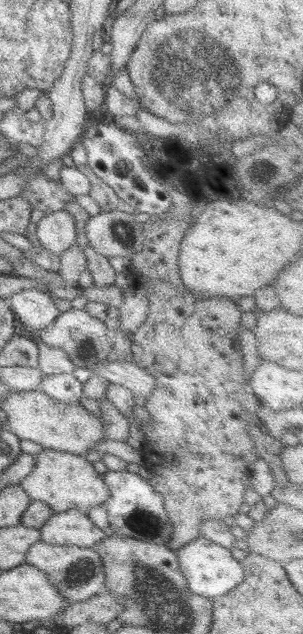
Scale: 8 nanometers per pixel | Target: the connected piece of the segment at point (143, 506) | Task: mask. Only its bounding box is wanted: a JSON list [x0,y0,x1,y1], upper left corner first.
[87,468,173,545]

